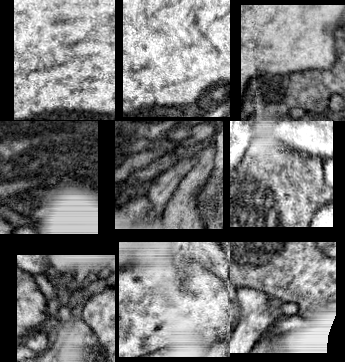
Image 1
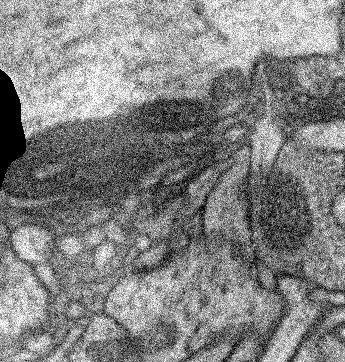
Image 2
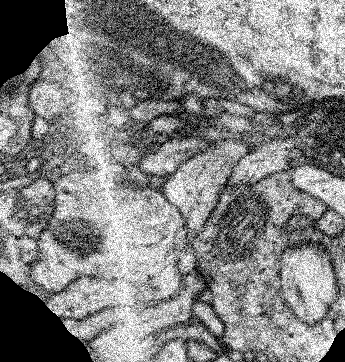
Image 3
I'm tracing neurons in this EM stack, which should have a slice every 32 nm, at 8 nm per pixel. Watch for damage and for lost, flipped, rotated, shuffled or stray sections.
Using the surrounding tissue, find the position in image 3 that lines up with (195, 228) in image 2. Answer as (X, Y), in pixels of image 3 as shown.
(156, 184)

